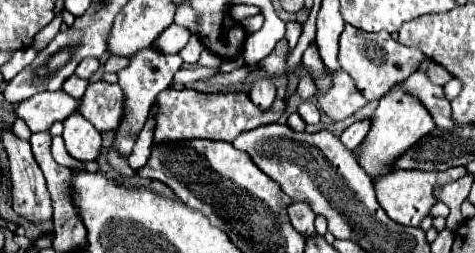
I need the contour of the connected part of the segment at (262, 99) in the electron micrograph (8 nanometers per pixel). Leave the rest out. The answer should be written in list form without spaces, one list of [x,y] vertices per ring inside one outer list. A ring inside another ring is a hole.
[[[263,77],[254,81],[254,84],[252,84],[250,100],[252,100],[261,110],[268,110],[270,104],[274,102],[274,98],[276,98],[276,93],[277,91],[273,79]]]

